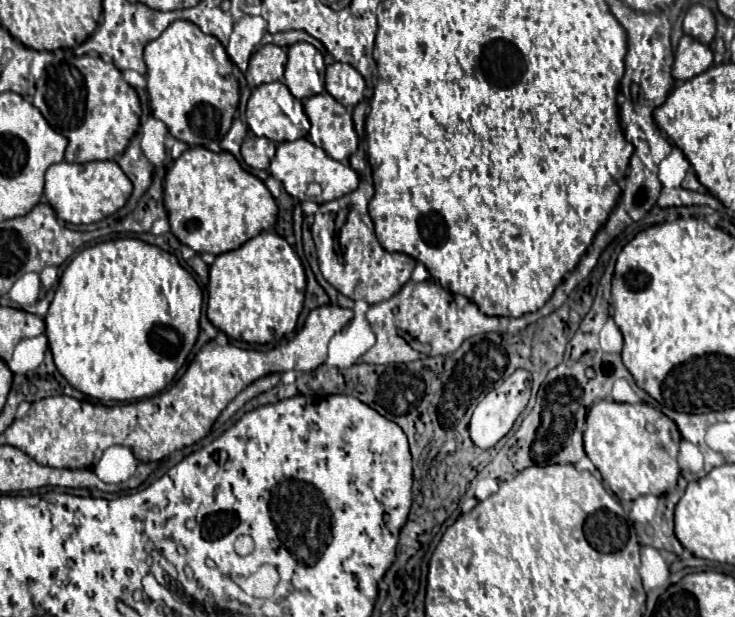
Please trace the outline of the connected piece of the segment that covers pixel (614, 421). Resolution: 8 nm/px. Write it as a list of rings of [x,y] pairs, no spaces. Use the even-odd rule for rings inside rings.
[[[600,401],[592,407],[586,419],[586,431],[584,431],[584,451],[596,465],[596,469],[602,473],[604,481],[612,489],[612,493],[620,501],[632,501],[640,495],[664,495],[666,491],[676,487],[680,469],[676,463],[678,457],[678,443],[680,443],[680,431],[674,421],[670,421],[664,413],[658,409],[646,405],[646,403],[610,403]]]

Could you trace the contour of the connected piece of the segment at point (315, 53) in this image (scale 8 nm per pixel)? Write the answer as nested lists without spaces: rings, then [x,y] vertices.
[[[294,43],[287,49],[284,85],[294,97],[306,99],[325,89],[324,56],[310,43]]]

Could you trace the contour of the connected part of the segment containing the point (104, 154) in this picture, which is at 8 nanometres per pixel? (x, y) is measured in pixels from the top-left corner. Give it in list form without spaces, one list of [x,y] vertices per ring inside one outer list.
[[[74,55],[68,59],[54,59],[52,63],[48,63],[44,67],[42,77],[36,79],[36,95],[32,103],[50,123],[50,127],[68,139],[68,147],[66,147],[68,163],[90,163],[90,161],[114,159],[128,147],[132,135],[138,131],[140,125],[140,101],[136,91],[122,79],[114,63],[102,61],[100,57]]]

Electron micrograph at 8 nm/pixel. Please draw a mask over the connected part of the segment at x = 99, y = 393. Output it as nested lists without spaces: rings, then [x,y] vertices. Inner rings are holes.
[[[114,239],[114,241],[106,241],[106,243],[98,243],[98,245],[82,249],[68,263],[68,267],[64,269],[64,273],[60,277],[60,285],[56,289],[54,301],[50,303],[50,309],[48,309],[48,315],[44,321],[46,321],[46,337],[48,337],[50,351],[54,355],[54,363],[58,367],[58,371],[64,375],[64,379],[74,389],[78,389],[84,395],[90,395],[94,399],[100,399],[100,401],[138,401],[138,399],[148,399],[148,397],[160,393],[174,379],[178,369],[184,365],[184,361],[198,337],[200,311],[202,311],[202,291],[200,291],[198,283],[194,281],[194,277],[178,263],[178,259],[172,253],[166,253],[140,239]]]

